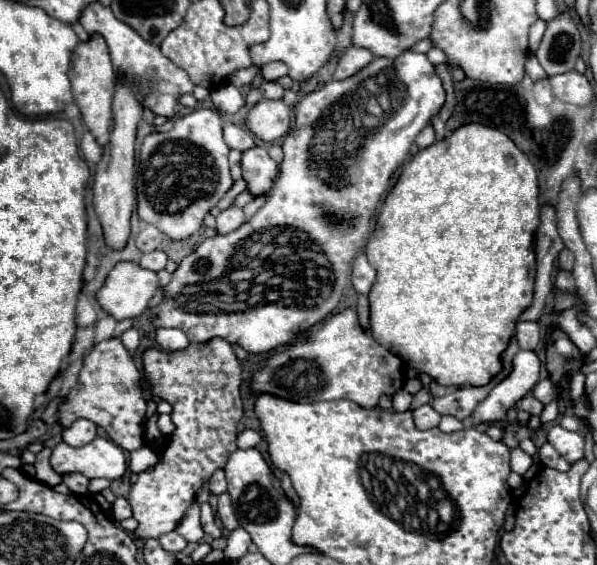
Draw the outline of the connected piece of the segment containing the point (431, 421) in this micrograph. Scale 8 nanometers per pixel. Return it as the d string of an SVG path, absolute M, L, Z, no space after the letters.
M422 405L414 409L414 423L418 429L432 429L440 423L440 413L432 405Z

